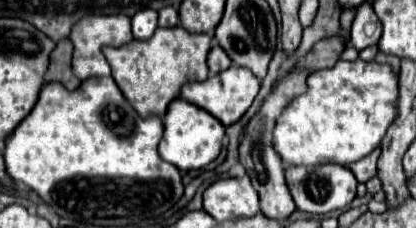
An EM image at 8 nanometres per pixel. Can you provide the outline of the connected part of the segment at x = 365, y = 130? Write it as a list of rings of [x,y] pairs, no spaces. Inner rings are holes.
[[[339,60],[333,68],[323,72],[313,72],[307,78],[309,90],[297,96],[279,116],[277,126],[273,130],[273,148],[283,158],[285,164],[345,164],[357,162],[371,154],[383,140],[387,128],[393,124],[397,116],[399,102],[399,78],[389,64],[365,62],[365,60]]]

